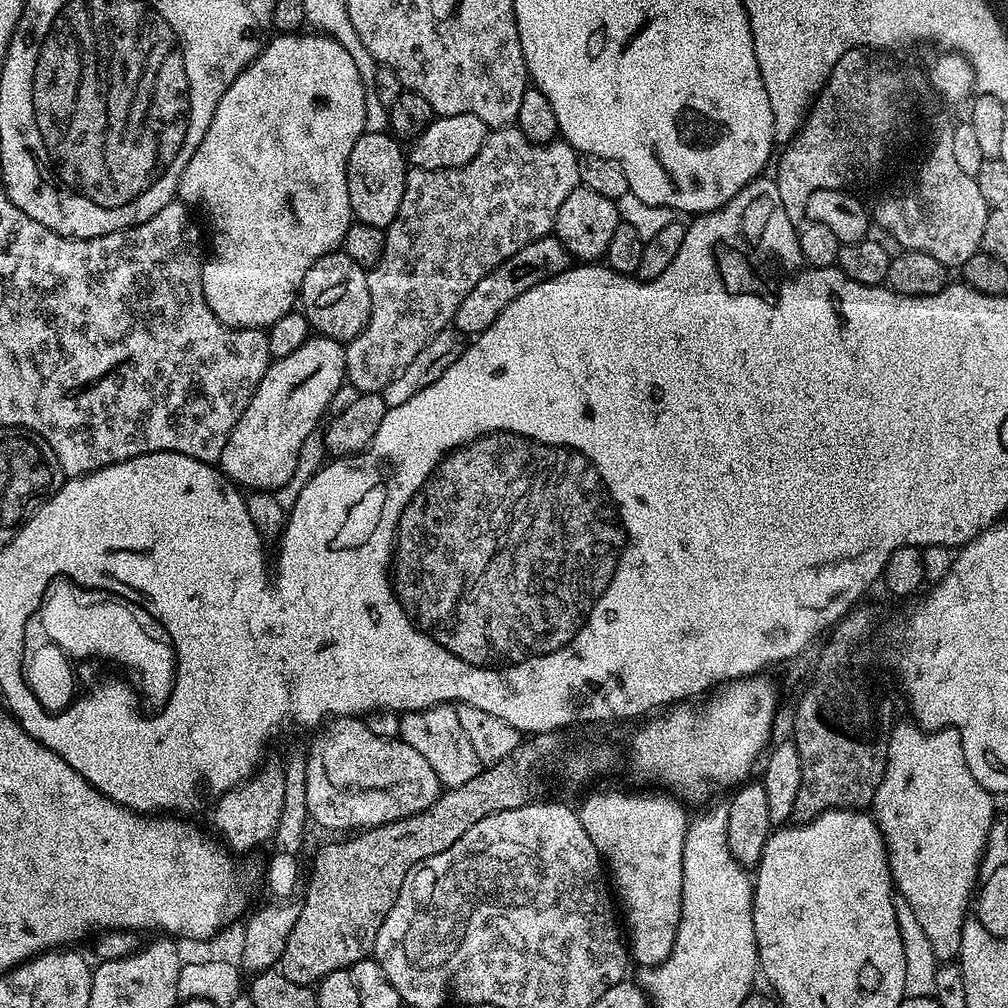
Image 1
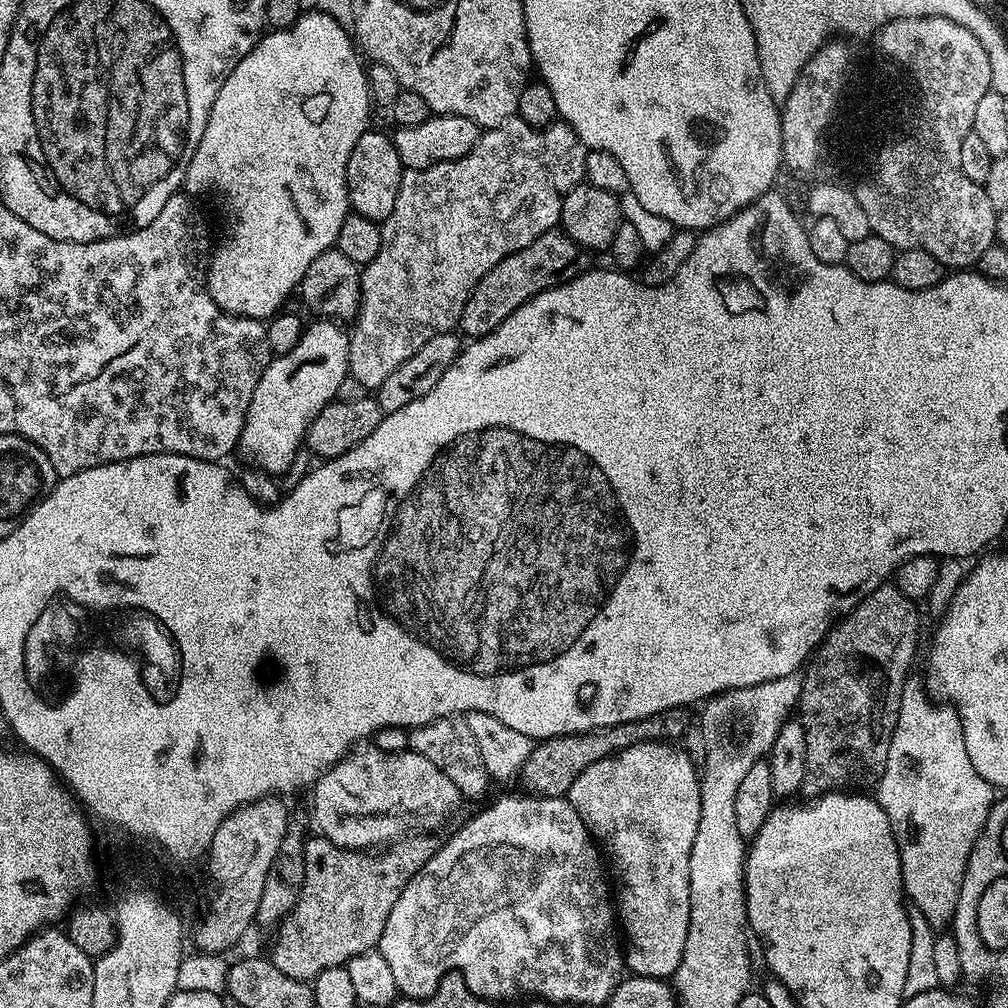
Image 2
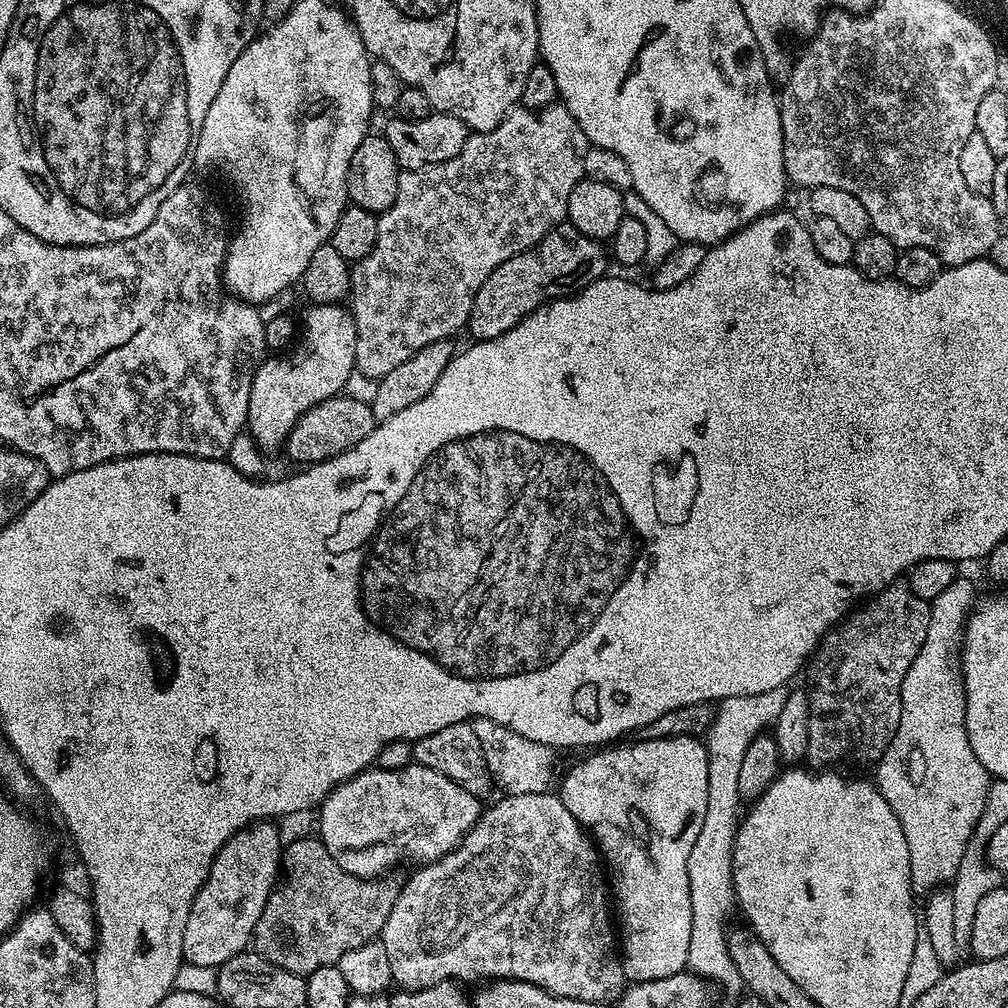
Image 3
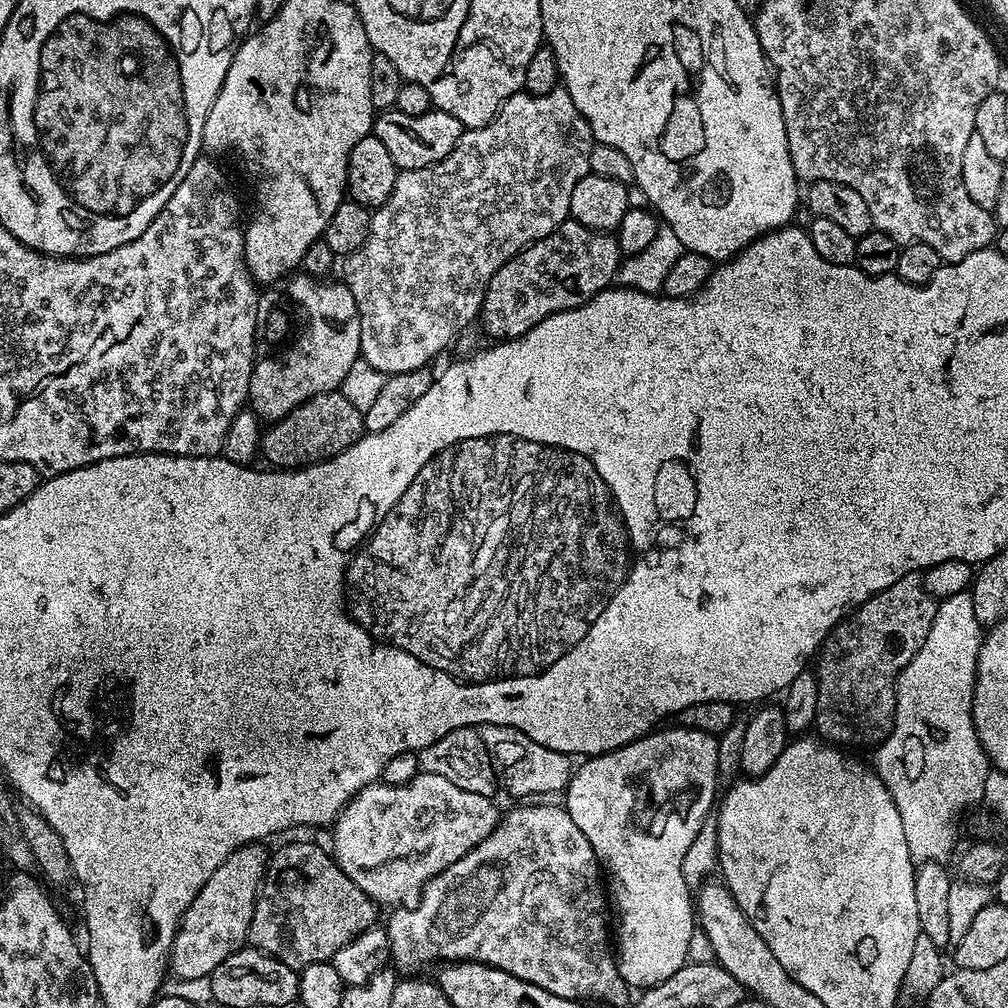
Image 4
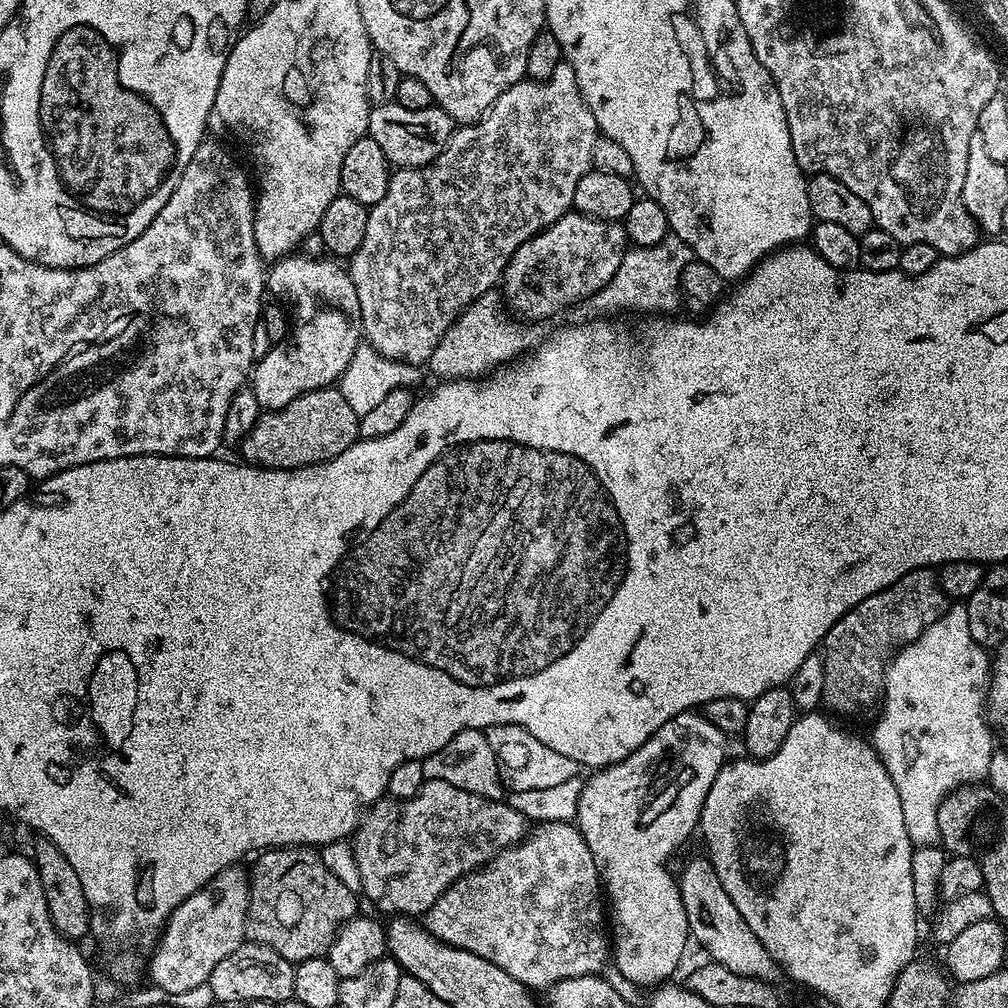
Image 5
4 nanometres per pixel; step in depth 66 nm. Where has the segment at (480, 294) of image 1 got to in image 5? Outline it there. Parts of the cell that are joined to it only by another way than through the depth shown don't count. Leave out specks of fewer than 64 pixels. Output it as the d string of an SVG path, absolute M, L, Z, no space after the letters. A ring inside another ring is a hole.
M570 210L556 224L551 224L536 236L531 236L510 258L502 277L502 299L509 311L521 321L548 320L559 312L567 310L579 300L591 301L596 293L608 285L610 278L618 274L622 258L629 250L628 235L619 220L599 220L593 216L583 216L581 212Z

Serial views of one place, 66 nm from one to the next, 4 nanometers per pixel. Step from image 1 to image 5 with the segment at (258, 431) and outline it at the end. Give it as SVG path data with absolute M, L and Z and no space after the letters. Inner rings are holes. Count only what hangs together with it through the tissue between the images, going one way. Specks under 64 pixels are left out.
M289 254L267 269L267 287L277 288L296 309L290 312L295 327L288 337L281 344L271 345L269 352L255 361L250 373L250 389L261 409L284 408L310 390L335 385L346 366L350 366L354 350L360 348L364 327L358 290L354 290L347 267L339 268L335 263L339 264L332 258Z

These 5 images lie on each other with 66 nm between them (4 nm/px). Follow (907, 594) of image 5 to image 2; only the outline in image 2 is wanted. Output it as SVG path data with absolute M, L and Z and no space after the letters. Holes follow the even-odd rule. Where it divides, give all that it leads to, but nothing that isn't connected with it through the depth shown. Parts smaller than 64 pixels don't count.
M894 583L883 584L833 624L807 661L798 705L798 718L806 730L806 774L800 787L805 797L815 798L837 790L864 790L867 784L880 783L908 671L920 644L920 612L916 608L917 601L902 594Z

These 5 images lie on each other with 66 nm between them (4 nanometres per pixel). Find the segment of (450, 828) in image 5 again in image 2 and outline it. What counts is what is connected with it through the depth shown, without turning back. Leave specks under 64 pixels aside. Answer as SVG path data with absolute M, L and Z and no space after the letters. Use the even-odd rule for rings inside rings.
M375 746L357 747L341 758L321 774L310 795L315 831L334 846L353 850L376 850L409 834L435 833L462 803L460 788L430 758L411 750L383 752Z

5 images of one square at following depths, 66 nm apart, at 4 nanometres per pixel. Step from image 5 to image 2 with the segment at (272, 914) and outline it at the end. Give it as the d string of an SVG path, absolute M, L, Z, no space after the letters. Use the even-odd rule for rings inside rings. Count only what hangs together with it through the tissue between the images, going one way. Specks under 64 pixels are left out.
M319 834L313 835L313 837L313 840L311 837L305 839L304 842L304 881L302 882L300 898L275 929L274 935L276 935L276 941L273 942L272 953L270 953L272 964L278 966L278 970L282 970L282 974L286 974L290 978L298 978L299 980L309 982L315 980L318 974L322 974L322 970L345 967L350 962L350 958L358 958L358 954L371 952L379 945L380 939L382 938L382 930L386 930L386 918L390 918L390 910L394 910L394 902L398 902L398 898L402 894L402 890L407 886L411 876L418 874L418 870L422 866L426 866L426 862L441 846L441 841L439 839L435 840L437 838L435 835L409 834L387 845L383 850L377 851L375 854L365 854L360 850L334 846L334 842L330 842Z

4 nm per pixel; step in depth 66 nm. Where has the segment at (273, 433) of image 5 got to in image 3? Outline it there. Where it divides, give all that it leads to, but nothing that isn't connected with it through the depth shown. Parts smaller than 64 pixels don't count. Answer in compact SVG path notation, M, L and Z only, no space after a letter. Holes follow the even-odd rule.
M346 395L332 396L329 400L318 402L290 430L286 441L286 453L296 466L321 464L324 460L333 460L338 454L358 446L376 428L378 421L372 413L369 401L350 398Z

